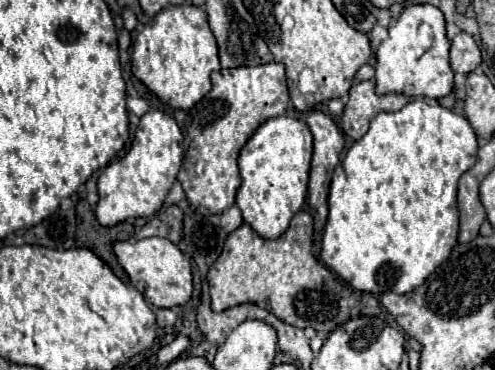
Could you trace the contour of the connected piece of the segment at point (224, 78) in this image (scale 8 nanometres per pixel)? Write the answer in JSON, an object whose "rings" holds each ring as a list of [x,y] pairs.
{"rings":[[[267,63],[257,67],[235,67],[235,69],[221,69],[211,75],[213,89],[189,111],[185,129],[189,133],[189,149],[183,161],[183,167],[179,171],[179,183],[185,189],[185,195],[191,203],[191,207],[201,215],[215,215],[225,209],[229,209],[235,203],[237,189],[241,187],[241,175],[237,167],[237,157],[247,139],[257,131],[259,125],[263,125],[271,117],[279,117],[285,113],[289,95],[287,95],[287,79],[285,79],[285,67],[281,63]]]}

